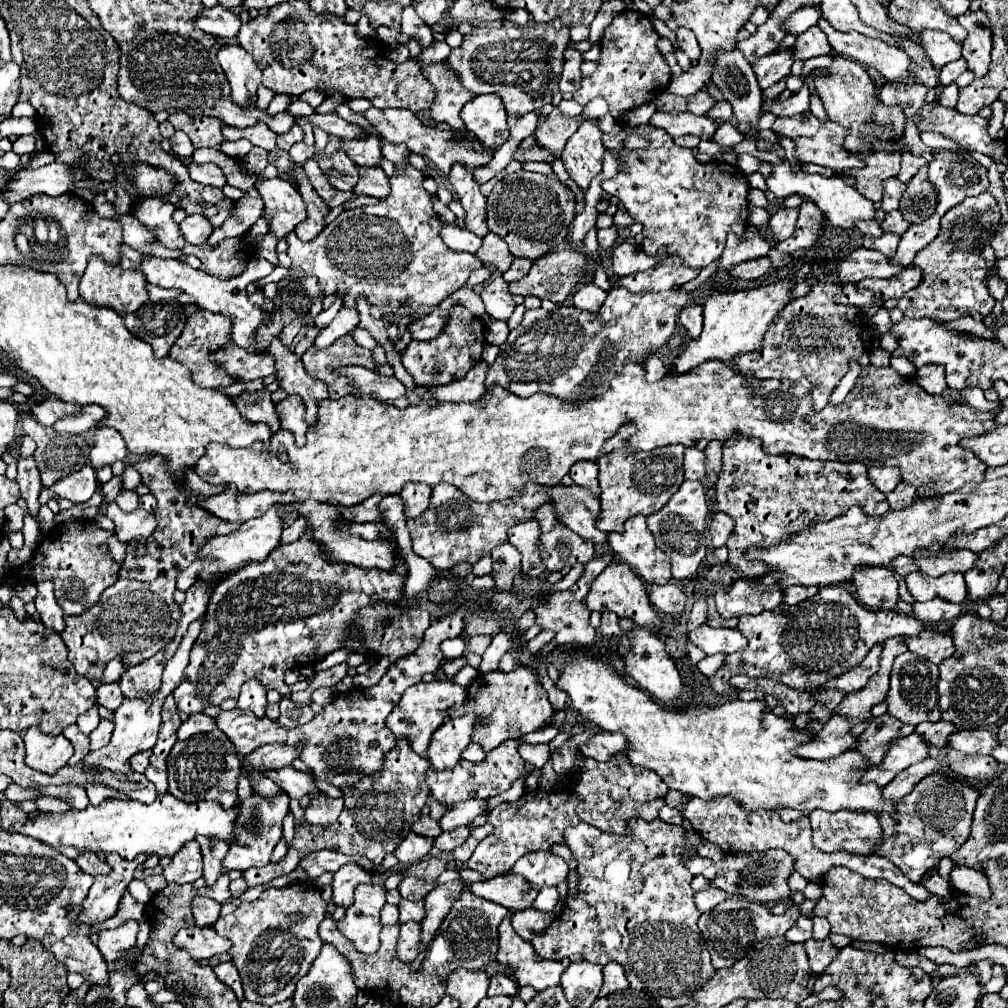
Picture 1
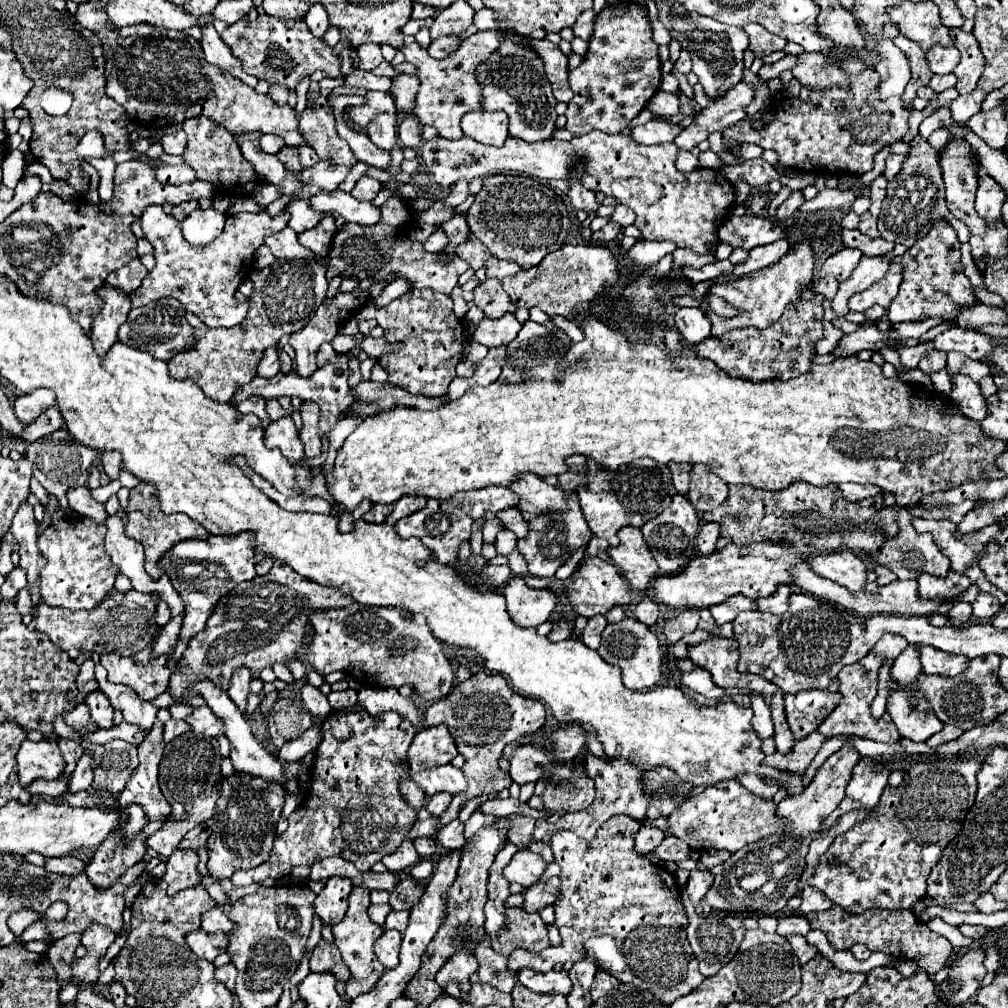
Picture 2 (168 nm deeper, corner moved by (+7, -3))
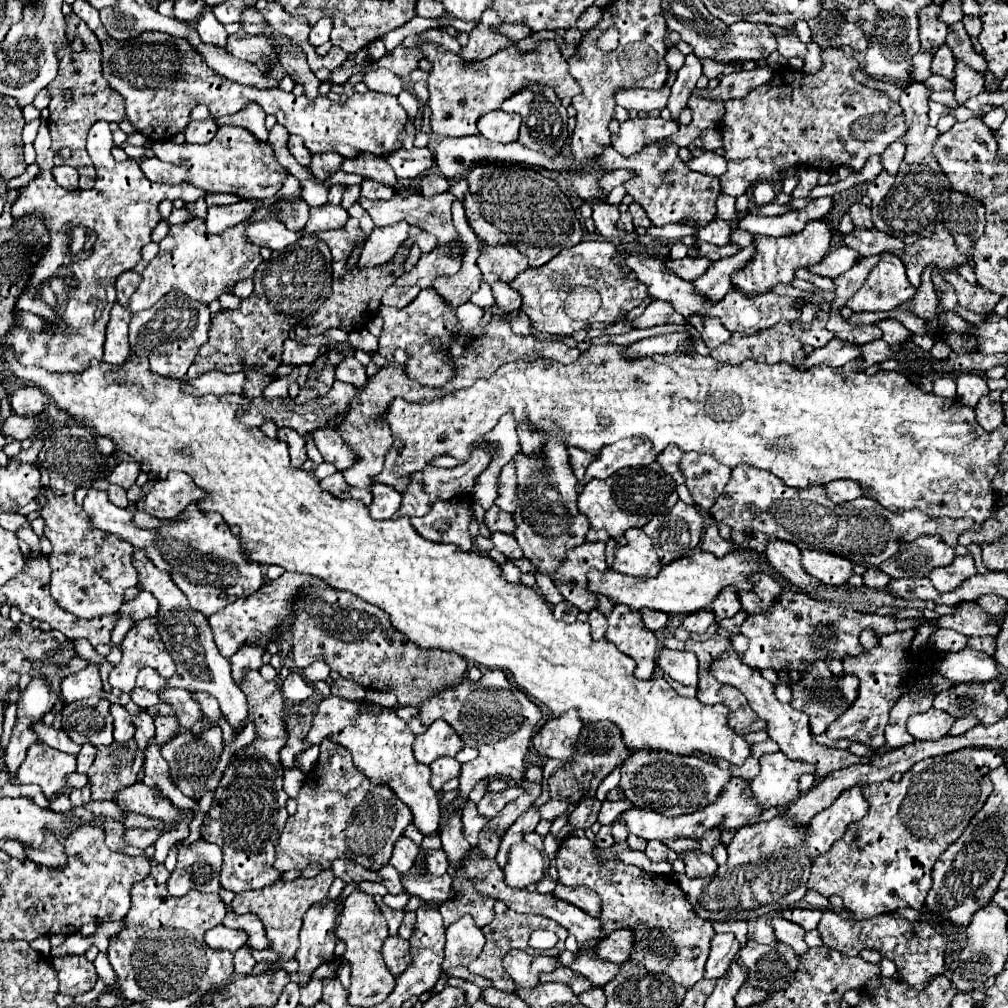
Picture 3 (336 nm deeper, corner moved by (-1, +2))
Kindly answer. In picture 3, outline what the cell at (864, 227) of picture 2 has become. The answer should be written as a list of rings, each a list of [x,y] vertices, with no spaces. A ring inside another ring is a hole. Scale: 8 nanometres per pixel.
[[[854,204],[850,208],[850,218],[852,218],[852,224],[856,228],[874,228],[872,220],[870,220],[870,208],[864,206],[864,204]]]

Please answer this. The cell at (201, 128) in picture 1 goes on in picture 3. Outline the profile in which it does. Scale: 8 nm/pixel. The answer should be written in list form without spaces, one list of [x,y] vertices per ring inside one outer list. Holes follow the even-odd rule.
[[[222,126],[218,128],[218,134],[214,136],[212,142],[208,144],[175,144],[172,141],[160,140],[152,146],[156,158],[160,158],[162,162],[170,162],[170,164],[178,164],[178,166],[186,166],[188,168],[188,176],[186,176],[186,184],[198,184],[198,188],[202,188],[208,194],[236,194],[244,200],[264,200],[264,198],[272,198],[284,184],[284,176],[288,174],[276,160],[272,146],[266,142],[262,144],[254,134],[246,132],[244,128],[236,128],[236,126]]]

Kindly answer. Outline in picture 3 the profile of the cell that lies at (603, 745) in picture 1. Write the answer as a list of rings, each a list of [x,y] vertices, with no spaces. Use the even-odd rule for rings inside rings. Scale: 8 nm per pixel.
[[[564,712],[562,716],[550,718],[542,724],[542,728],[532,738],[532,746],[536,746],[536,752],[540,756],[570,760],[580,728],[582,728],[582,720],[578,718],[578,714]]]

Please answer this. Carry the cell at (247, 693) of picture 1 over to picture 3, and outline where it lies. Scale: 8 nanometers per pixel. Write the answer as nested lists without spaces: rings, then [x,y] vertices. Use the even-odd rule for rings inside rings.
[[[244,644],[242,648],[238,648],[238,652],[230,658],[234,680],[240,680],[246,670],[258,670],[262,666],[262,654],[264,648],[258,648],[254,644]]]

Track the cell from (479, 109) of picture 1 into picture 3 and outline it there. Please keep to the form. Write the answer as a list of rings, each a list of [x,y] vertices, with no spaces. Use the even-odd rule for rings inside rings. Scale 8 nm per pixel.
[[[494,110],[490,114],[484,114],[478,120],[478,130],[486,140],[506,144],[506,142],[518,140],[520,124],[522,124],[522,116],[502,112],[502,110]]]

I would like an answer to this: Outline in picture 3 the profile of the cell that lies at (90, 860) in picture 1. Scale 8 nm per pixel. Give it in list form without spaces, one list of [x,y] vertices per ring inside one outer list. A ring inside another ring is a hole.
[[[46,832],[46,844],[42,844],[42,848],[26,848],[24,846],[24,854],[28,860],[50,866],[50,868],[62,866],[66,860],[62,844],[56,840],[56,836],[52,832]]]

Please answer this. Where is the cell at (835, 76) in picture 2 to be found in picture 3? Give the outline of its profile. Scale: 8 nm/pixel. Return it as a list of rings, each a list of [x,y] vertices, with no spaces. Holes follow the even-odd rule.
[[[788,28],[788,34],[782,38],[782,36],[776,36],[778,40],[778,52],[784,56],[784,58],[790,58],[790,56],[806,56],[806,44],[802,44],[796,34],[794,34],[794,28]]]

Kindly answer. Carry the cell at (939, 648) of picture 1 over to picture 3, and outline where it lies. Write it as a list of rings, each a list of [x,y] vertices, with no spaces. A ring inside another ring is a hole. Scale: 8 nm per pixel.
[[[972,648],[944,654],[940,658],[940,672],[952,682],[978,682],[980,684],[986,680],[1002,678],[1002,674],[996,668],[996,660]]]

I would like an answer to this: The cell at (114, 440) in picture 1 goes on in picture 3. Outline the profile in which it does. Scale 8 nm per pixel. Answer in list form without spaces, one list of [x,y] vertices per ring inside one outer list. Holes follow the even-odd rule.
[[[120,462],[120,464],[112,470],[112,474],[108,476],[108,482],[110,482],[110,484],[118,484],[118,486],[124,488],[124,490],[130,490],[130,488],[136,484],[138,474],[140,474],[138,464],[134,464],[134,462]]]

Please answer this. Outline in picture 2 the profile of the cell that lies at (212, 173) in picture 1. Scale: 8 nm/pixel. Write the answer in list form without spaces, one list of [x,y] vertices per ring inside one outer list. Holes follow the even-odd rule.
[[[156,165],[156,177],[162,183],[174,183],[174,185],[196,181],[196,173],[188,165]]]

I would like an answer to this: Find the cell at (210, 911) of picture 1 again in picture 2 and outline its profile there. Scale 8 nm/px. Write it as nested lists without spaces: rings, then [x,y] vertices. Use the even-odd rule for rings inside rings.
[[[214,907],[214,909],[210,909],[202,915],[200,929],[206,931],[206,933],[216,933],[216,931],[228,933],[228,931],[234,929],[234,923],[222,913],[222,907]]]

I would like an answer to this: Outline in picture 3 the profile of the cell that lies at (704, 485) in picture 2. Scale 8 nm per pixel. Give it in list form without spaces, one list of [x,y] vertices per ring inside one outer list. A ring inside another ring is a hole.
[[[688,452],[680,460],[686,486],[702,510],[710,510],[730,480],[730,468],[712,456]]]

